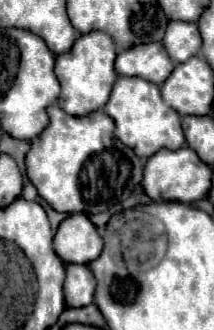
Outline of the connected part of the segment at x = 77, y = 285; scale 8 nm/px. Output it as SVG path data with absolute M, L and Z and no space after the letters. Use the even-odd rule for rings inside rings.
M66 264L64 298L66 298L66 306L72 308L82 308L92 304L94 276L86 264Z

